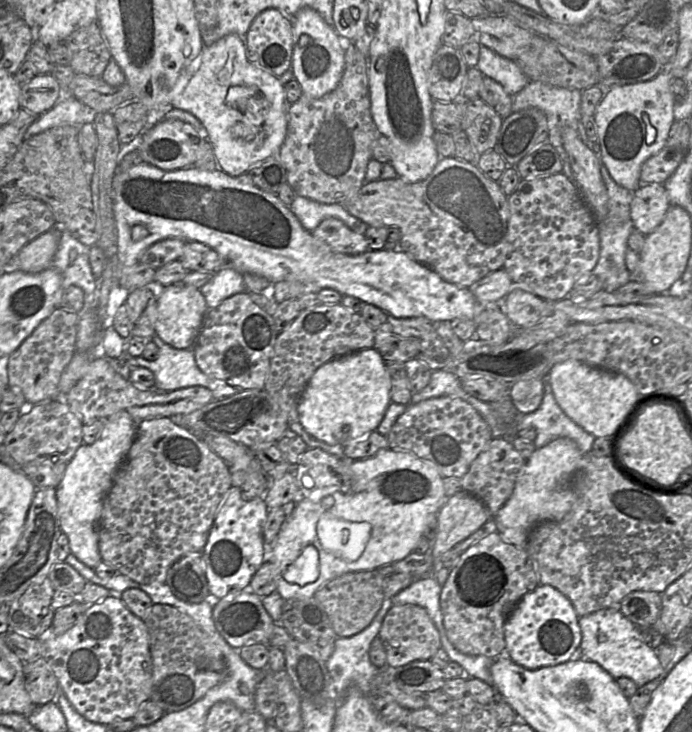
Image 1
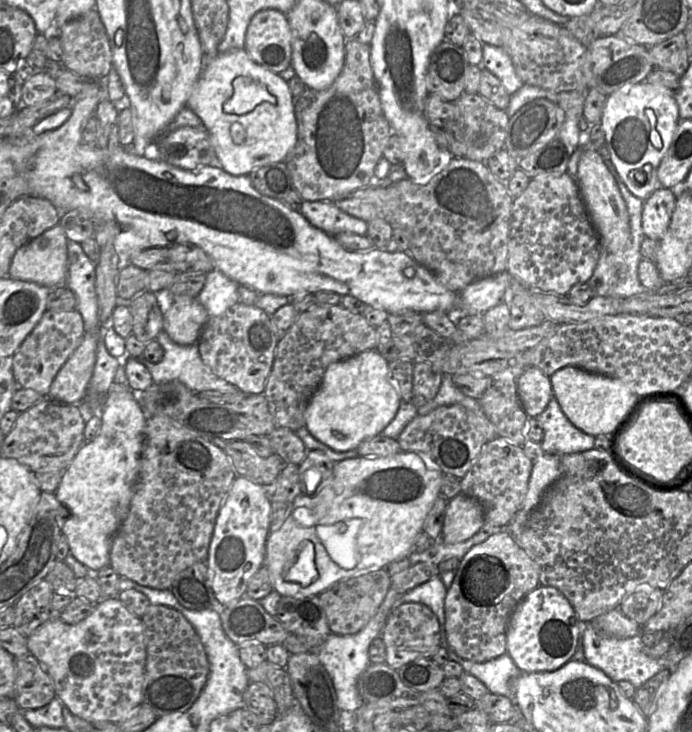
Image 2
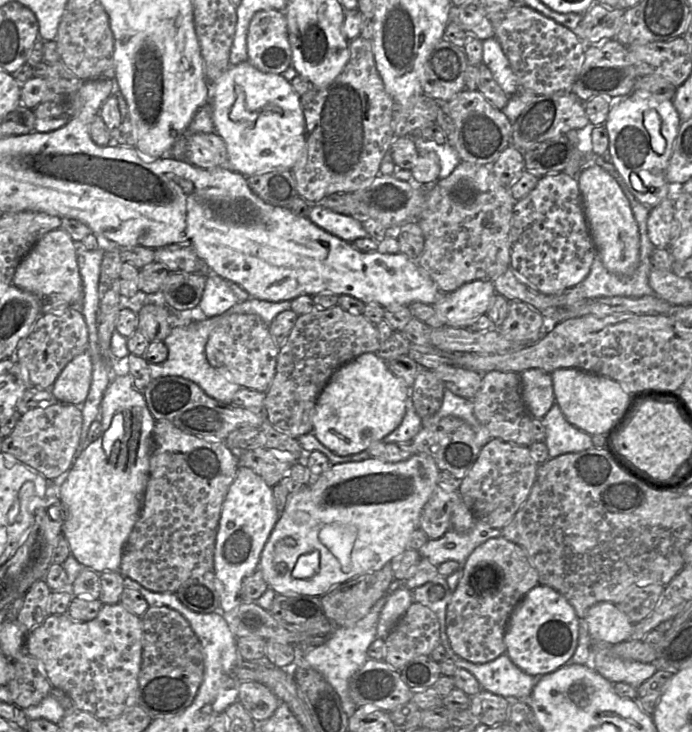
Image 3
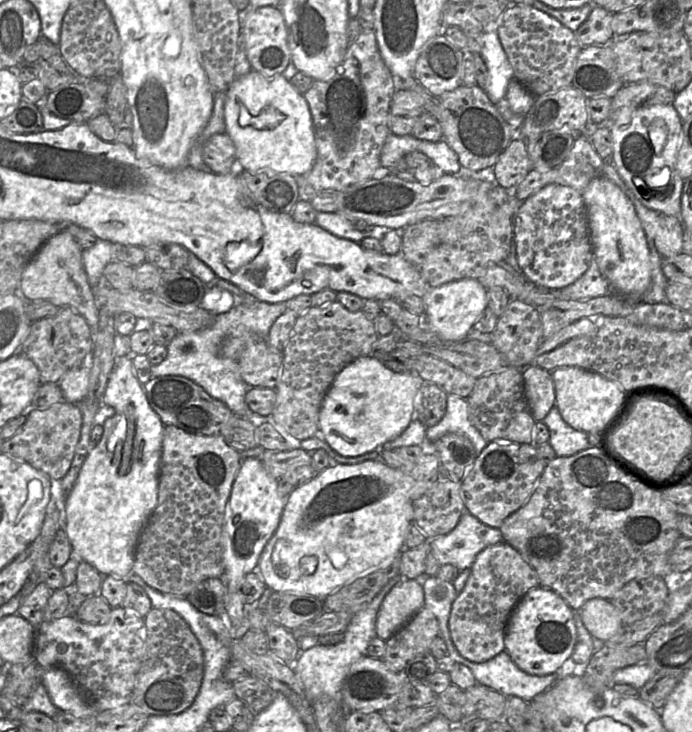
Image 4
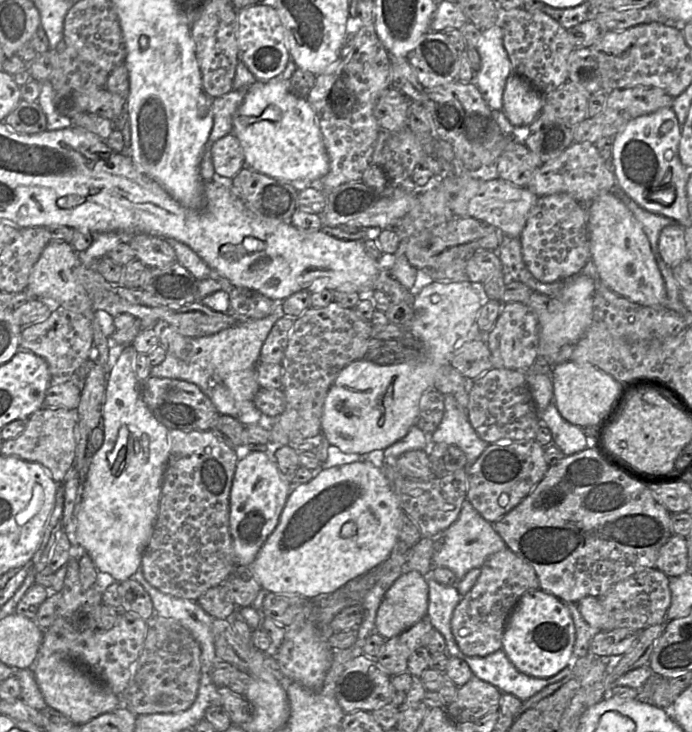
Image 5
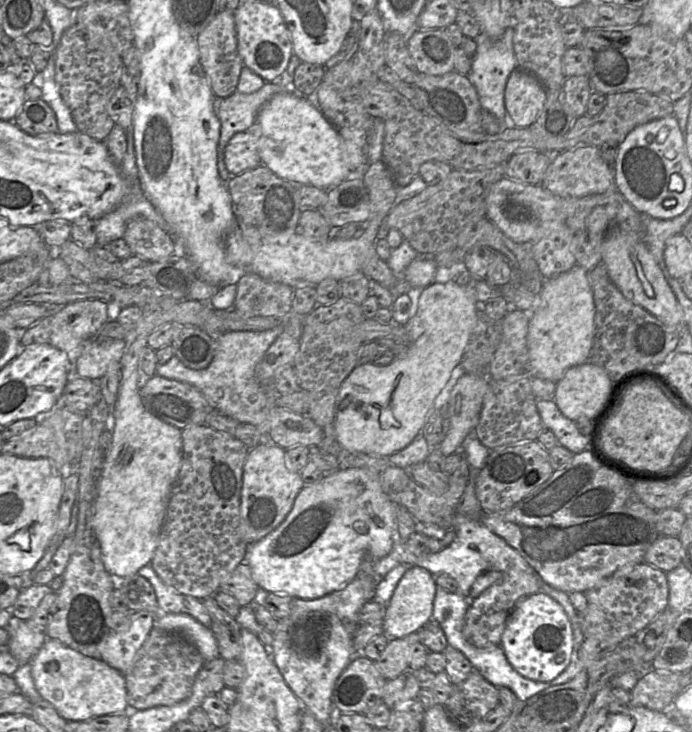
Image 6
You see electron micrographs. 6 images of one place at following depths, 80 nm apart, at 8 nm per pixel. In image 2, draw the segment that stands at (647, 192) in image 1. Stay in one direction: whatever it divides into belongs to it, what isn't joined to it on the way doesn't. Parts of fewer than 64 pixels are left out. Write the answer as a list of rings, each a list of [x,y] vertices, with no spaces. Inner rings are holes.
[[[661,187],[644,201],[642,227],[646,237],[660,241],[665,235],[676,206],[672,189]]]

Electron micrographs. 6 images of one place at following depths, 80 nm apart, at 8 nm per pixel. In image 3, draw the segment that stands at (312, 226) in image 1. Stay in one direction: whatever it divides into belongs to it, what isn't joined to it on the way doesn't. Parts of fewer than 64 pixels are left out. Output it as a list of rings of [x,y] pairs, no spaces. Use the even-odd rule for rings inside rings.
[[[312,204],[307,218],[328,233],[350,243],[358,238],[371,238],[362,226],[362,218],[336,213],[320,204]]]

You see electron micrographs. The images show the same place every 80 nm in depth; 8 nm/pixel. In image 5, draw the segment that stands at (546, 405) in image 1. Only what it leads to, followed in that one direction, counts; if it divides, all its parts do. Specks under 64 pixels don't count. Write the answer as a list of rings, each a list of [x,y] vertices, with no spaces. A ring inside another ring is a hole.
[[[554,402],[549,404],[539,417],[541,423],[550,429],[553,443],[566,456],[592,447],[592,443],[583,433],[583,429],[565,420],[559,413]]]

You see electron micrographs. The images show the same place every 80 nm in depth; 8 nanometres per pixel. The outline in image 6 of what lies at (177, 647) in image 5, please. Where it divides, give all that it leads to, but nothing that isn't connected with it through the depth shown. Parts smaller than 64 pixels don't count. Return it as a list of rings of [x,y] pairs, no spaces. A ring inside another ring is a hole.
[[[153,627],[125,673],[128,709],[170,706],[185,700],[204,662],[198,650],[181,636]]]

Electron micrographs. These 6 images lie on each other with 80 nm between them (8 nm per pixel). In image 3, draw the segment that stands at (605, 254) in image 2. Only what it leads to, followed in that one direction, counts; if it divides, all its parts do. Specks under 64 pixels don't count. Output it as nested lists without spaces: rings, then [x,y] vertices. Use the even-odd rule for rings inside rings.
[[[601,156],[594,157],[594,163],[601,166],[607,171],[618,183],[623,193],[627,197],[634,218],[637,222],[640,233],[640,262],[636,271],[631,276],[618,276],[609,272],[603,265],[602,260],[598,254],[596,254],[590,271],[586,278],[579,284],[585,298],[600,298],[600,297],[613,297],[613,296],[627,296],[627,297],[642,297],[647,295],[655,295],[653,289],[649,285],[649,274],[653,268],[651,263],[651,252],[655,248],[649,239],[647,231],[647,221],[650,212],[650,208],[639,202],[635,196],[631,193],[623,178],[617,171],[616,167],[611,161],[605,161]]]

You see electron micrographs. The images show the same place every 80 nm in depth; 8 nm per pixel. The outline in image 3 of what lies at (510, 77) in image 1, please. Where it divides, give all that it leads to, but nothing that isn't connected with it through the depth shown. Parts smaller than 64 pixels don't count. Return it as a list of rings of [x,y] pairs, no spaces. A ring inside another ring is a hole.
[[[495,36],[482,41],[482,63],[508,97],[520,90],[518,79]]]

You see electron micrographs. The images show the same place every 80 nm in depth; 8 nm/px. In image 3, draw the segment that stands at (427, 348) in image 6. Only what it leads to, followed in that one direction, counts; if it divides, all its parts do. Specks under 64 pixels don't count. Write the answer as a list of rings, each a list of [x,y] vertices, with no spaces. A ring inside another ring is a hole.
[[[474,280],[453,292],[444,293],[433,307],[443,326],[467,328],[473,320],[487,312],[495,294],[496,290],[491,280]],[[364,353],[340,366],[321,391],[314,410],[313,430],[315,437],[339,456],[367,451],[376,441],[382,441],[402,422],[407,409],[411,388],[389,370],[385,360],[375,353]]]

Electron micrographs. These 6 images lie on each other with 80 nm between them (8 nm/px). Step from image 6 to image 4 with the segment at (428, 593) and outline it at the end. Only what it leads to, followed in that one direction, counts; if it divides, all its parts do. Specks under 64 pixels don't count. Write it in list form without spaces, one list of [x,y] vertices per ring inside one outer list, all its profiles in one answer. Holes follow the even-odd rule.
[[[404,579],[384,597],[376,619],[376,636],[386,641],[424,605],[422,582]]]

